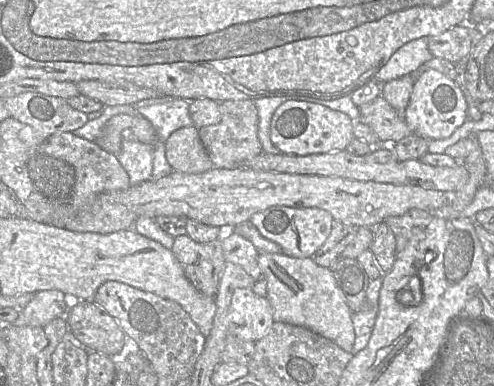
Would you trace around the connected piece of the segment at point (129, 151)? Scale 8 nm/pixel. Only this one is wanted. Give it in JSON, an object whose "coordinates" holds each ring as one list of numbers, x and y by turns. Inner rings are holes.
{"coordinates":[[133,128,124,132,124,140,116,158,127,172,130,185,136,185,152,179,153,145,141,143,133,139]]}

